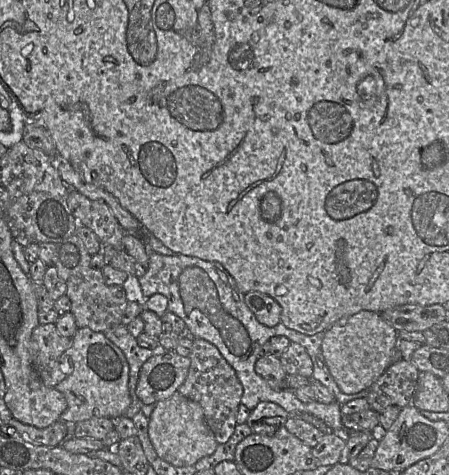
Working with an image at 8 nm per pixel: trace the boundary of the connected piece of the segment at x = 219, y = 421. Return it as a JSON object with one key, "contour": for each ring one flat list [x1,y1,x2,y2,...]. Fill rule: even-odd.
{"contour":[[194,338,193,347,188,357,190,358,189,371,177,391,201,405,205,420,213,431,217,442,219,444,226,443,237,425,236,416,241,404,243,386,235,370,212,343,201,338]]}

